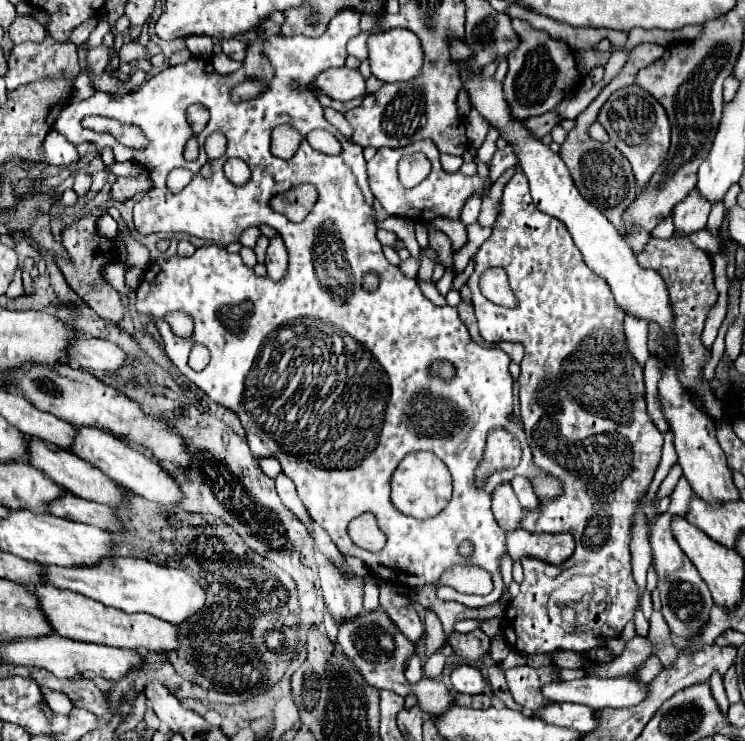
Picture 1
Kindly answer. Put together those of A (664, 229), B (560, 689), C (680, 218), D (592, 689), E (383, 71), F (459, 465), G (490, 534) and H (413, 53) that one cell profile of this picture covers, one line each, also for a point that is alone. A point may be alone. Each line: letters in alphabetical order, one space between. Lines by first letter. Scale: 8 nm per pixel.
A
B D
C
E H
F G

